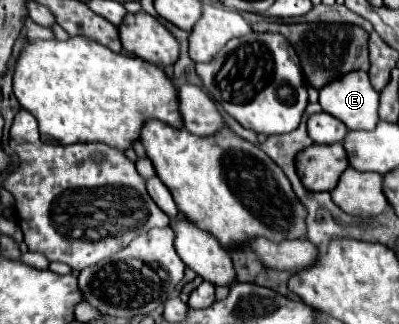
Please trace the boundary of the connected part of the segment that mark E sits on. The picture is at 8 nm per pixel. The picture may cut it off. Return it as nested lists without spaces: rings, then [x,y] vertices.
[[[368,72],[346,74],[320,90],[320,106],[346,124],[348,130],[374,130],[378,124],[380,96],[372,88]]]

